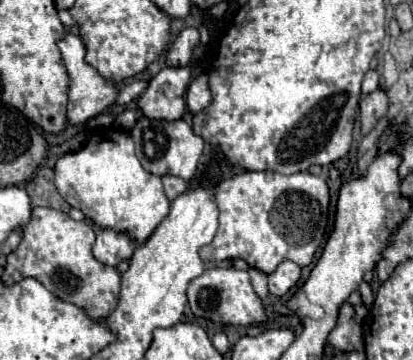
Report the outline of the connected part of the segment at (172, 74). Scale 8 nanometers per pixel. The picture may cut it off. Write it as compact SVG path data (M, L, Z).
M165 67L151 81L145 93L137 99L145 117L177 121L185 113L185 93L191 83L189 67Z

